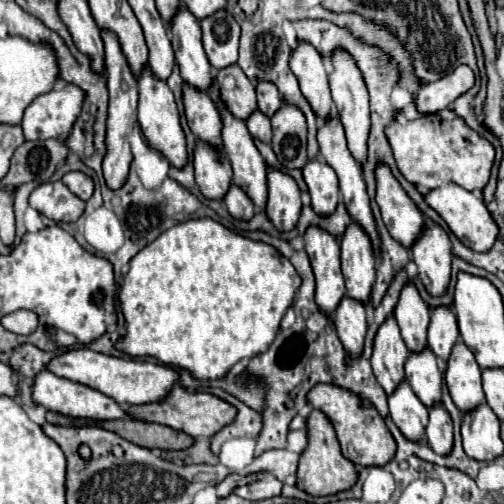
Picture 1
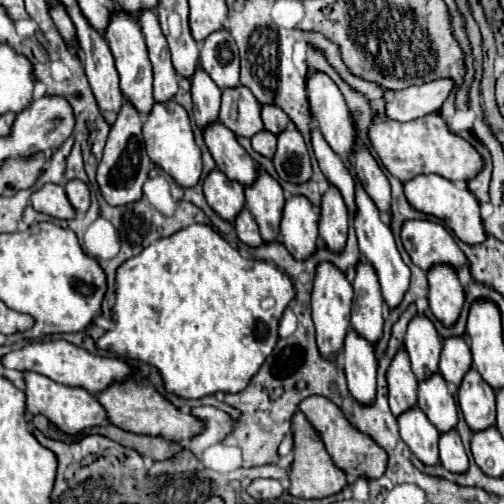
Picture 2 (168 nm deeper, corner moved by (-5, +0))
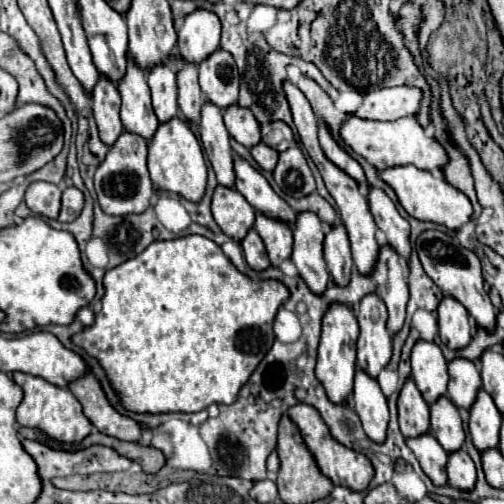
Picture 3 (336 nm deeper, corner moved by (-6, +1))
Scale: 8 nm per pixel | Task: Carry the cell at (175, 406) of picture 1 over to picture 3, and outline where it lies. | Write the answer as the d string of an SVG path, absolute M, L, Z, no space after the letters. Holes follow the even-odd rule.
M86 373L82 379L76 379L68 387L76 399L82 403L86 417L106 435L114 435L122 441L140 441L144 433L144 423L134 421L128 415L118 413L102 389L102 383L94 373Z

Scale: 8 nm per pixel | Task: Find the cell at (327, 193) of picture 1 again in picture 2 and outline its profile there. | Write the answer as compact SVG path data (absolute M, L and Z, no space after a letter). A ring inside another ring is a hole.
M329 186L321 202L321 222L319 222L319 236L331 252L343 252L347 242L349 230L349 212L337 188Z

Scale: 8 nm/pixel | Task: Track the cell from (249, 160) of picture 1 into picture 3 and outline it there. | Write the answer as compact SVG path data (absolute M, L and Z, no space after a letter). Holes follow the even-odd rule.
M258 213L256 221L254 221L254 229L262 237L272 265L280 265L284 259L290 257L292 227L286 221L272 219L272 217L266 217L266 215Z

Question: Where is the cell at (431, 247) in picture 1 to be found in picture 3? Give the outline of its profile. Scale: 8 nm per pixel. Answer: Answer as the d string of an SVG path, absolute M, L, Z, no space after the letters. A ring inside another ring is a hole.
M450 295L442 297L438 305L438 327L442 343L446 343L450 349L466 347L472 337L472 327L468 321L466 307Z

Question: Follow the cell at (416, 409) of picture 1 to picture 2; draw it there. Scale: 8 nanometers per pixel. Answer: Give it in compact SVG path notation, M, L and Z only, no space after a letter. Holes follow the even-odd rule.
M411 408L409 412L403 412L397 420L399 420L401 438L409 446L409 450L425 466L437 466L439 464L439 448L437 448L439 432L437 428L433 428L427 416L419 408Z

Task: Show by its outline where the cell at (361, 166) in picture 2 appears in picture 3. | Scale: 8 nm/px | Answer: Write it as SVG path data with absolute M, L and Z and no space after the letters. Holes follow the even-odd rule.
M368 187L368 205L370 205L370 213L374 215L374 221L376 221L378 229L384 233L386 241L402 257L408 257L410 255L410 239L408 239L410 225L396 211L390 197L378 187Z

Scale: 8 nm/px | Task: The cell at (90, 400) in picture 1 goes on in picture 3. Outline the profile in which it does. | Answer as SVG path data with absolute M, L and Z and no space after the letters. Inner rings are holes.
M14 373L14 381L24 391L24 399L22 399L20 407L16 409L16 419L20 425L36 427L36 429L44 431L46 435L50 435L62 443L82 441L92 431L90 419L86 419L80 401L74 397L74 393L70 389L54 387L46 379L36 377L36 375L26 375L26 373Z

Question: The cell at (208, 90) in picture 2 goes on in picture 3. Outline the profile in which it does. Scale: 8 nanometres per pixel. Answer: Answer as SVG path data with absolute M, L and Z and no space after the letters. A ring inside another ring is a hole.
M206 101L200 113L200 139L204 151L214 167L218 183L224 187L234 185L234 171L232 171L232 149L230 149L230 135L222 121L222 111Z

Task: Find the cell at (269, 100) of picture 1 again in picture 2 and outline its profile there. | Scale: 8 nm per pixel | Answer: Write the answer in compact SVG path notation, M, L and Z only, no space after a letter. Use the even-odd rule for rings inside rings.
M263 106L261 118L263 118L263 128L275 136L281 134L289 124L289 116L277 106Z

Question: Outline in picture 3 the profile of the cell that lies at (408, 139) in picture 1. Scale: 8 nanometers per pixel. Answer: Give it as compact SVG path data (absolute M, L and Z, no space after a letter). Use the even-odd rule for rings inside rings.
M352 115L340 129L342 139L362 157L366 157L368 163L372 163L378 171L390 169L390 167L404 167L404 165L416 165L424 171L440 171L444 165L448 165L448 153L446 149L430 137L424 127L418 123L416 117L402 117L398 121L368 121Z

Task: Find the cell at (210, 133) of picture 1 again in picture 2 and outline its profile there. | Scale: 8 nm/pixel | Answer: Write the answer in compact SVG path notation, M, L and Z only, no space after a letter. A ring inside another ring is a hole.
M213 124L205 128L205 144L217 162L217 170L221 170L229 180L239 182L241 186L251 186L257 176L259 168L249 154L241 148L235 134L225 128L223 124Z

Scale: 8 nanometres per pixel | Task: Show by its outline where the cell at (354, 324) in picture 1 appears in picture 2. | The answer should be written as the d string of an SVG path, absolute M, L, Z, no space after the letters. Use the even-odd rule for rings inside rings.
M349 332L345 338L343 350L343 366L349 384L351 396L361 404L369 406L377 394L377 362L373 348L367 340L357 336L357 332Z

